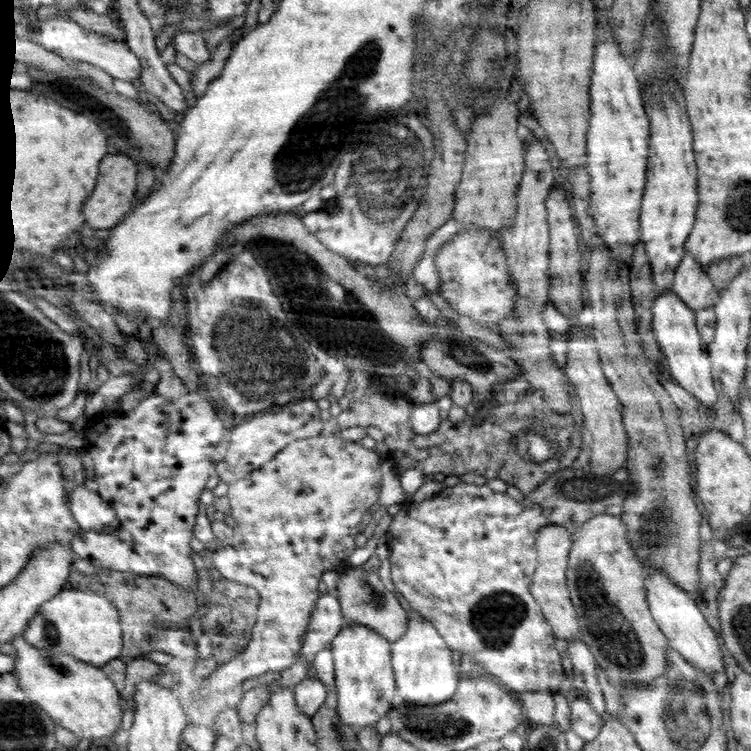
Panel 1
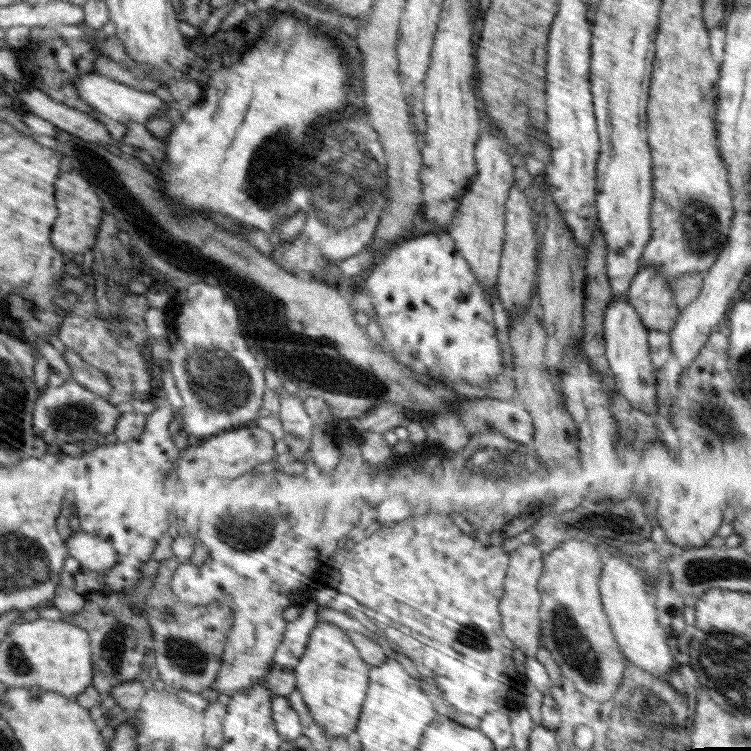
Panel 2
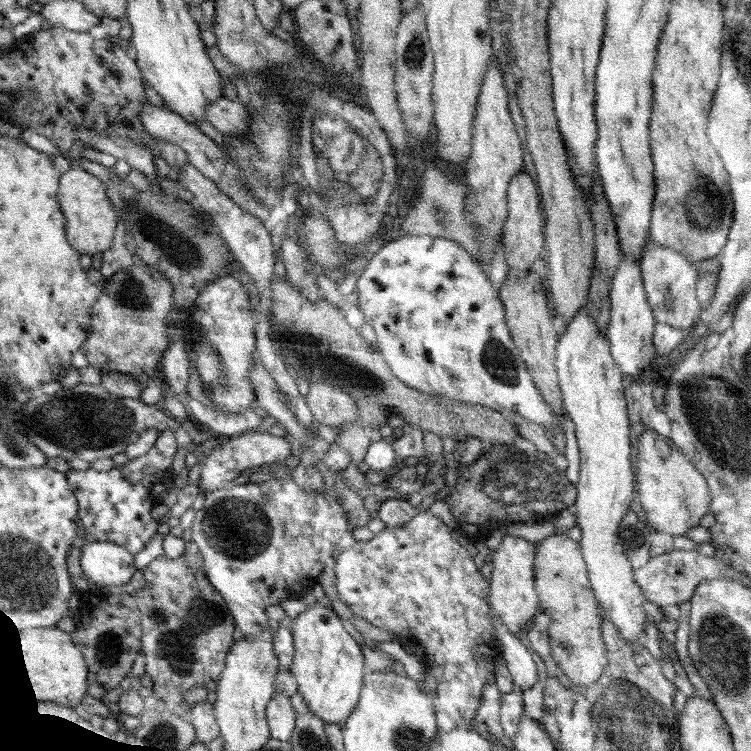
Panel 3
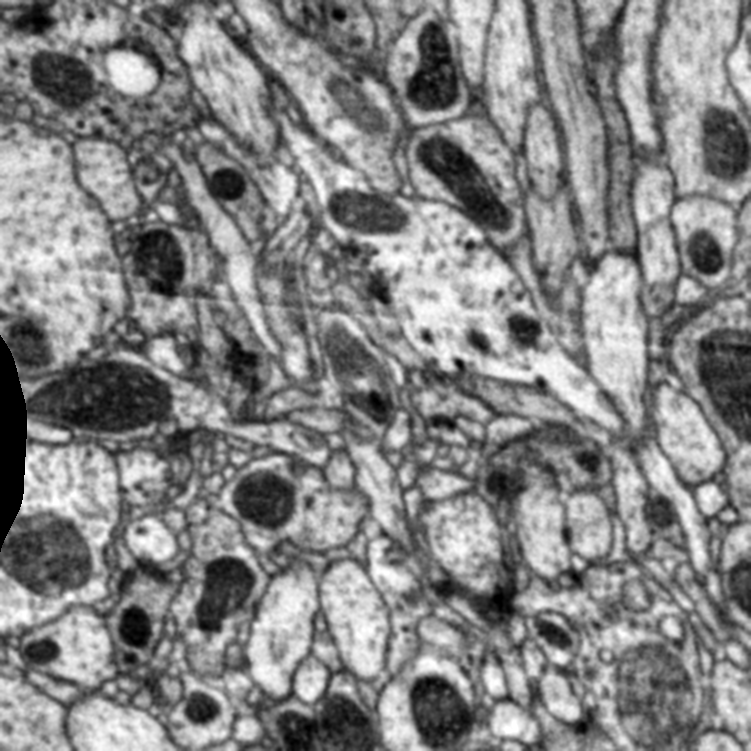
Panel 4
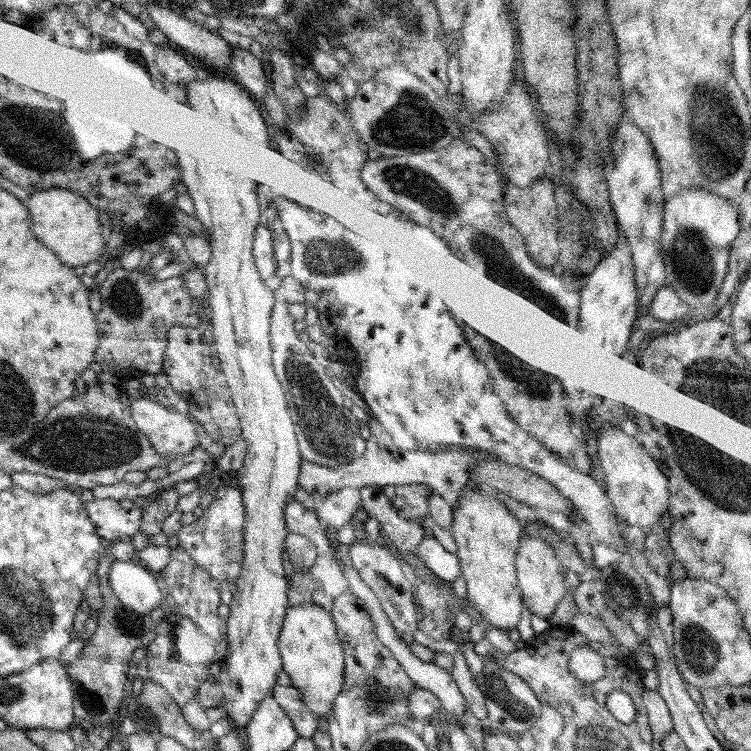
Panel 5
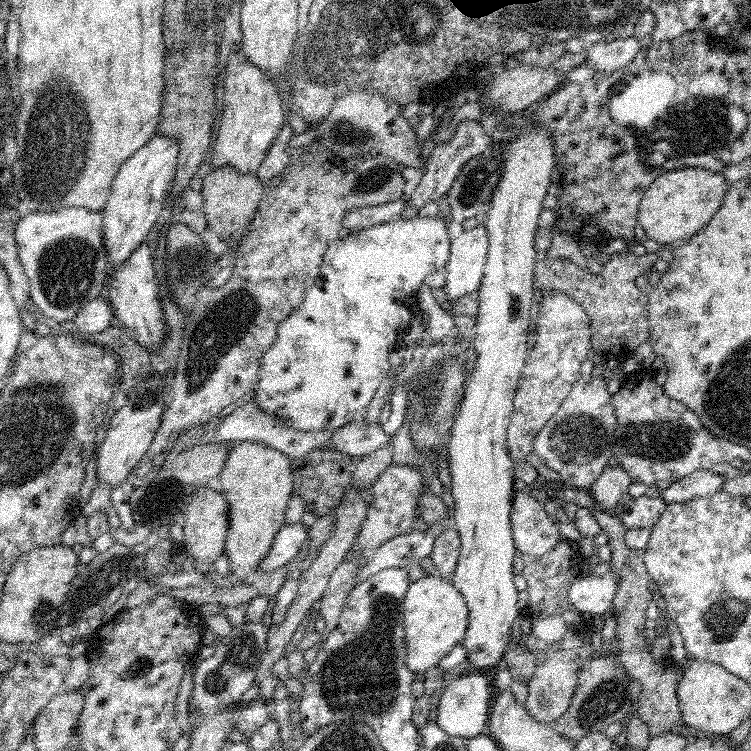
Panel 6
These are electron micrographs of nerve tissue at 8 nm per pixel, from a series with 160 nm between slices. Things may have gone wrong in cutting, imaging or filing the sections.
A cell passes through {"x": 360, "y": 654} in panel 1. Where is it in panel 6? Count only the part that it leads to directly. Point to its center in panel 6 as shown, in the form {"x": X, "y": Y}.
{"x": 435, "y": 618}

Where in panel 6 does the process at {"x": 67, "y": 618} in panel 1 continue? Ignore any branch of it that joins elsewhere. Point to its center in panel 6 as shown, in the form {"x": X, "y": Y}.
{"x": 709, "y": 699}

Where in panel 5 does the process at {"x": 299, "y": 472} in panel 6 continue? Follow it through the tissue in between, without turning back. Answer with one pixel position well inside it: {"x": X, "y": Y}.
{"x": 411, "y": 503}

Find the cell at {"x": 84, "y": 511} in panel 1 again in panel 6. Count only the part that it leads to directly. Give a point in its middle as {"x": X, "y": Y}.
{"x": 592, "y": 595}

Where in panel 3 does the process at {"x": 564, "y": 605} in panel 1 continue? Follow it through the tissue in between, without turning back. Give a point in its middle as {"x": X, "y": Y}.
{"x": 512, "y": 592}

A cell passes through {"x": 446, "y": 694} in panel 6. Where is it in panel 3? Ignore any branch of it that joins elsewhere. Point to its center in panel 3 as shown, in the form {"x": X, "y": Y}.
{"x": 281, "y": 718}

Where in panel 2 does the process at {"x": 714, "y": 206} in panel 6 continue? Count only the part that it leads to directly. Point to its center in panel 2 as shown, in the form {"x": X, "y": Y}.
{"x": 80, "y": 214}

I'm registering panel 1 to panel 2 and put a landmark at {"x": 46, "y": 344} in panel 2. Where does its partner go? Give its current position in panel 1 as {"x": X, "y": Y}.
{"x": 90, "y": 322}

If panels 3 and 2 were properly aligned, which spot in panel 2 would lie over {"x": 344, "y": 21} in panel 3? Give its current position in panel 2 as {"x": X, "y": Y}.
{"x": 335, "y": 21}

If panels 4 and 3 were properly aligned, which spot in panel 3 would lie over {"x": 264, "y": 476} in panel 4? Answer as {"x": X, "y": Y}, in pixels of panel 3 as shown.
{"x": 236, "y": 509}

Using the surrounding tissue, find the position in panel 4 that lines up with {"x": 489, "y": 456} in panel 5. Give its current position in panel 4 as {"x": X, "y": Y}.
{"x": 530, "y": 392}

